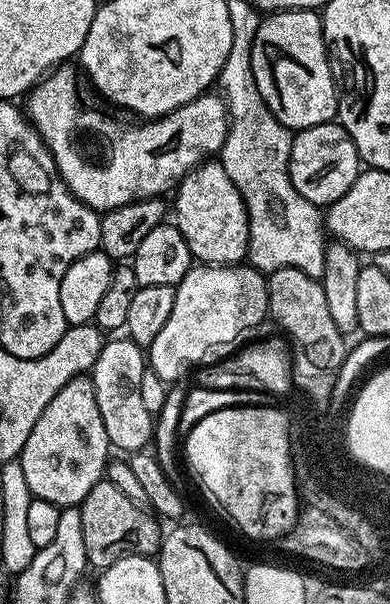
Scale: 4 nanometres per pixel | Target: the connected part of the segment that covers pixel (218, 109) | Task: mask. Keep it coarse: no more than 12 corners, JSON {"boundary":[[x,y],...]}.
{"boundary":[[60,65],[25,96],[71,194],[166,196],[222,152],[222,94],[126,127]]}

